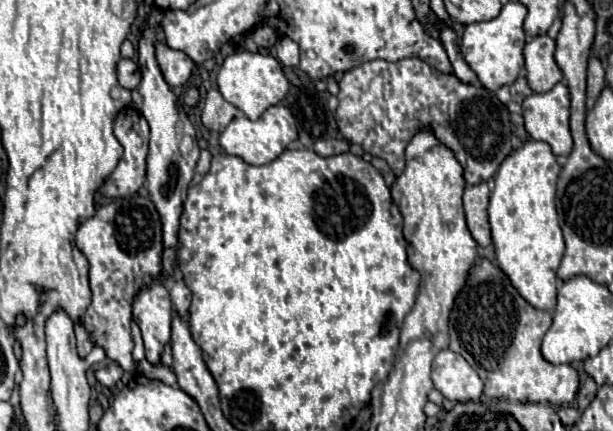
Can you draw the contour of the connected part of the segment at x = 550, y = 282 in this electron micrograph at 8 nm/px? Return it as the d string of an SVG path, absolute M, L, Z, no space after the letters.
M526 140L500 164L488 206L496 262L532 306L548 312L556 306L556 270L564 254L564 238L554 202L560 170L562 168L546 142Z

